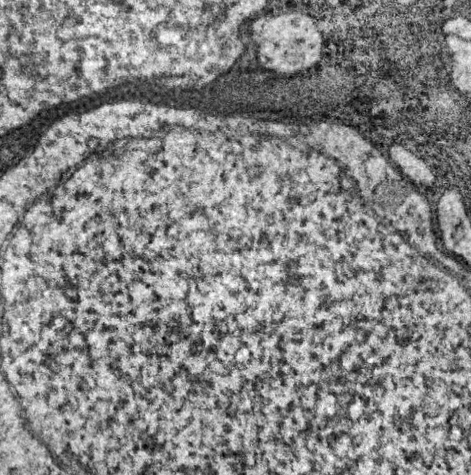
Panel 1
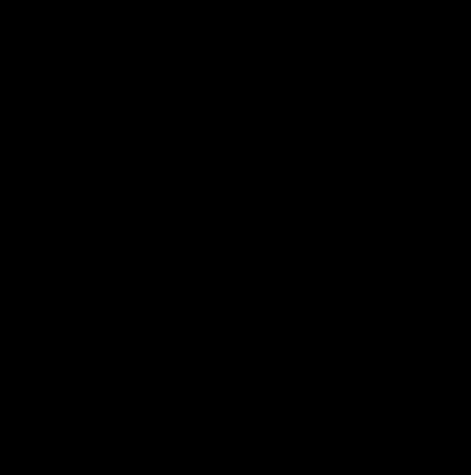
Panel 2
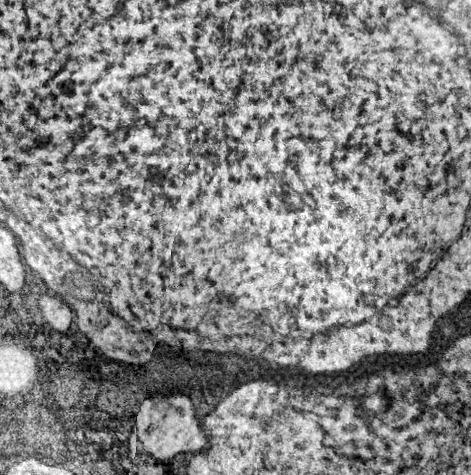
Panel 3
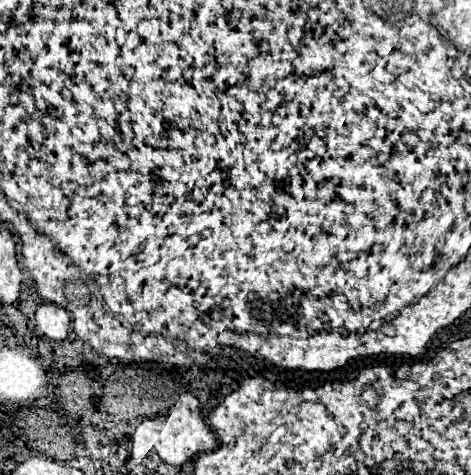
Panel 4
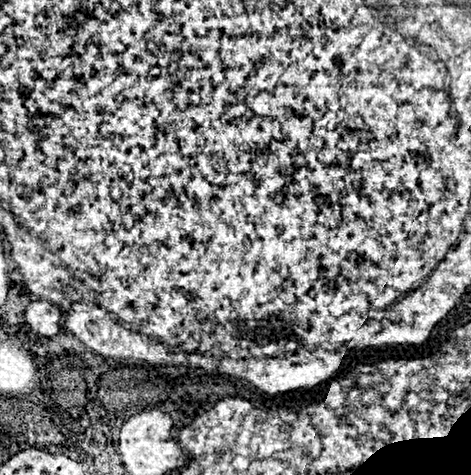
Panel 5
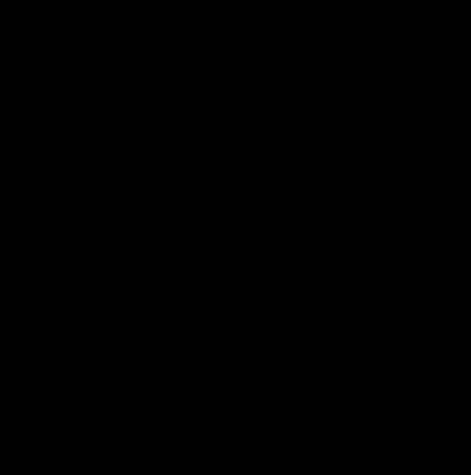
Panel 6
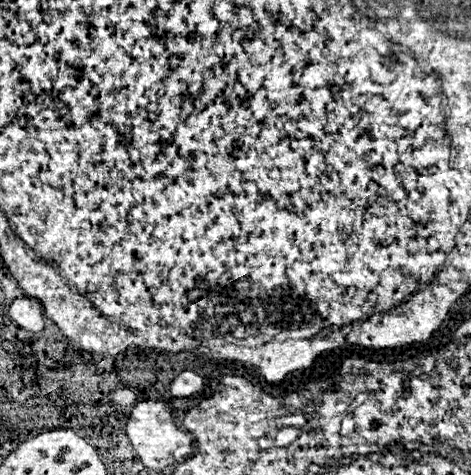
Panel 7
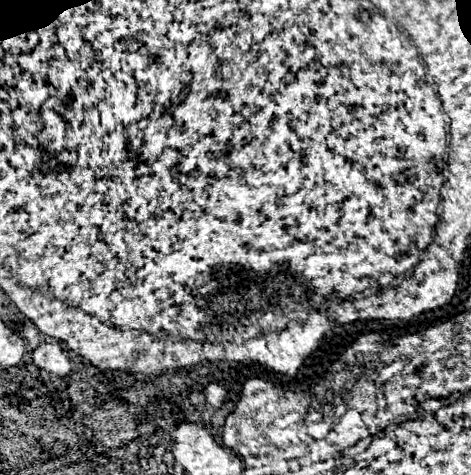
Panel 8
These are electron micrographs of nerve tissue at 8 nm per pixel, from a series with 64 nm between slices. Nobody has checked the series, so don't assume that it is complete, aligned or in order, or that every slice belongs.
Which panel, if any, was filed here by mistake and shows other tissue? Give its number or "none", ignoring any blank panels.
none

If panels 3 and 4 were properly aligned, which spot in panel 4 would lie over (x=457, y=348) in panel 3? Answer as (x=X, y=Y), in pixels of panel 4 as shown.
(x=451, y=353)

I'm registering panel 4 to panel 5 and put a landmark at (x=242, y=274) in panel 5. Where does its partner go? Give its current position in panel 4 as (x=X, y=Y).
(x=236, y=269)

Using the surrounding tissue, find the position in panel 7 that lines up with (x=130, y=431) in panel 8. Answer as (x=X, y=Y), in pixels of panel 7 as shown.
(x=90, y=396)

